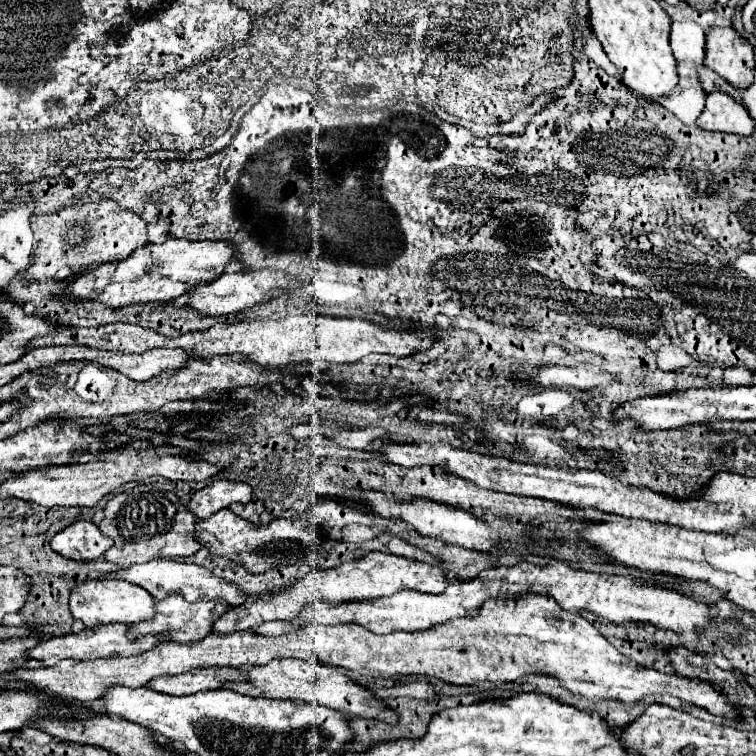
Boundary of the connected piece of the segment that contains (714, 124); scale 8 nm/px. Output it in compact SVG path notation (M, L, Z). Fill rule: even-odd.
M726 93L706 95L706 107L698 117L698 127L704 131L720 131L748 137L754 131L752 117Z

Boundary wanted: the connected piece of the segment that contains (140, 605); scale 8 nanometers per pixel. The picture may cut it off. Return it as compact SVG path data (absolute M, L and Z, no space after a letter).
M88 579L82 585L72 589L70 611L72 611L74 619L80 619L86 627L92 627L92 625L98 625L98 623L116 623L116 621L132 625L132 623L154 617L156 599L144 587L128 583L128 581Z

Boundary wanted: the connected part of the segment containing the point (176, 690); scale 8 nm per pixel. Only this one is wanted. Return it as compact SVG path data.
M208 667L208 669L192 669L180 675L160 675L148 683L150 689L168 693L168 695L194 695L206 689L218 689L224 681L244 679L244 673L238 669L226 667Z

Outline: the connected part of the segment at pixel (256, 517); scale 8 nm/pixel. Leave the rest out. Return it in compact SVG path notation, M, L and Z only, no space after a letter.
M254 499L250 503L232 503L230 511L252 523L260 523L260 513L264 511L264 503L260 499Z

